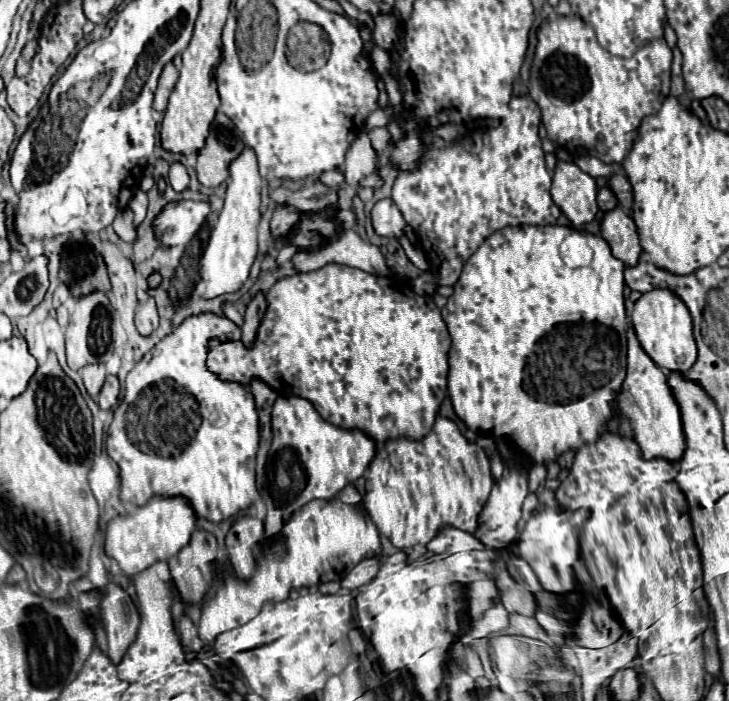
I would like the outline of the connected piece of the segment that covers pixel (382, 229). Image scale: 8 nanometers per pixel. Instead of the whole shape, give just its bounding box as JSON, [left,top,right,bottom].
[372,199,404,237]

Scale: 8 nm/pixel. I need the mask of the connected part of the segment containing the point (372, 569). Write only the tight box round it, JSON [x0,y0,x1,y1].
[340,557,378,591]

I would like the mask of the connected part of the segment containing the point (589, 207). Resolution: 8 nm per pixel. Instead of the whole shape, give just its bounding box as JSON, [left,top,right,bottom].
[552,161,598,227]

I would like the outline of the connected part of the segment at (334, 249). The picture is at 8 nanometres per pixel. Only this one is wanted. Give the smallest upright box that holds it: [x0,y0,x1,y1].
[292,229,392,277]

